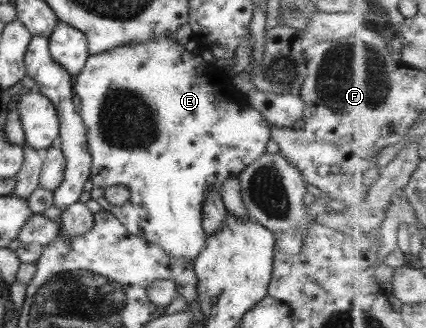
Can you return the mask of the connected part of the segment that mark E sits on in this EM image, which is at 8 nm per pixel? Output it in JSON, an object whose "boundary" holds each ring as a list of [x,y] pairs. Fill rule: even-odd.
{"boundary":[[[158,36],[141,42],[121,44],[116,48],[110,48],[106,52],[96,52],[88,55],[80,72],[73,78],[73,93],[79,96],[79,115],[86,129],[86,148],[90,154],[91,168],[89,179],[92,181],[90,198],[101,207],[101,211],[113,215],[122,227],[138,238],[147,240],[160,247],[162,251],[177,259],[194,260],[195,256],[202,250],[205,232],[200,227],[200,206],[208,190],[220,192],[222,182],[228,180],[228,176],[238,176],[248,164],[252,164],[260,154],[265,152],[266,143],[269,138],[268,123],[263,116],[248,104],[238,91],[227,91],[220,84],[216,84],[214,77],[215,66],[204,60],[201,54],[194,54],[186,51],[184,46],[178,44],[172,36]],[[120,185],[129,192],[129,199],[122,206],[112,206],[104,200],[104,190],[110,186]]]}

